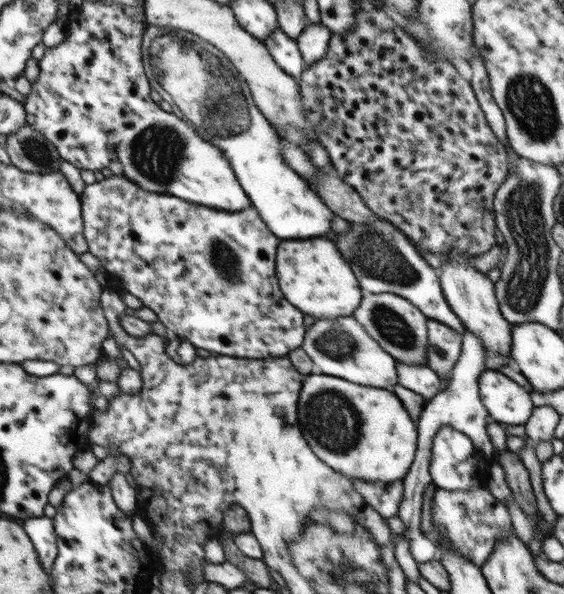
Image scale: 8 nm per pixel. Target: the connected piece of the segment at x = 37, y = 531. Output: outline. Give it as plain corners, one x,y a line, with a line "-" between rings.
45,515
33,517
33,519
27,519
23,523
23,527
35,545
35,551
39,555
39,561
41,561
45,573
50,575
54,566
53,562
58,554
53,520

